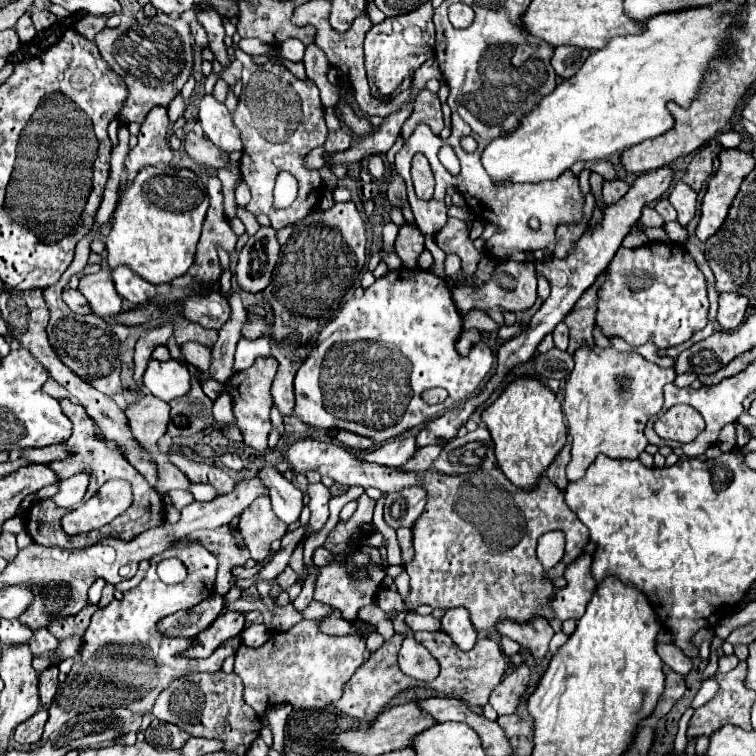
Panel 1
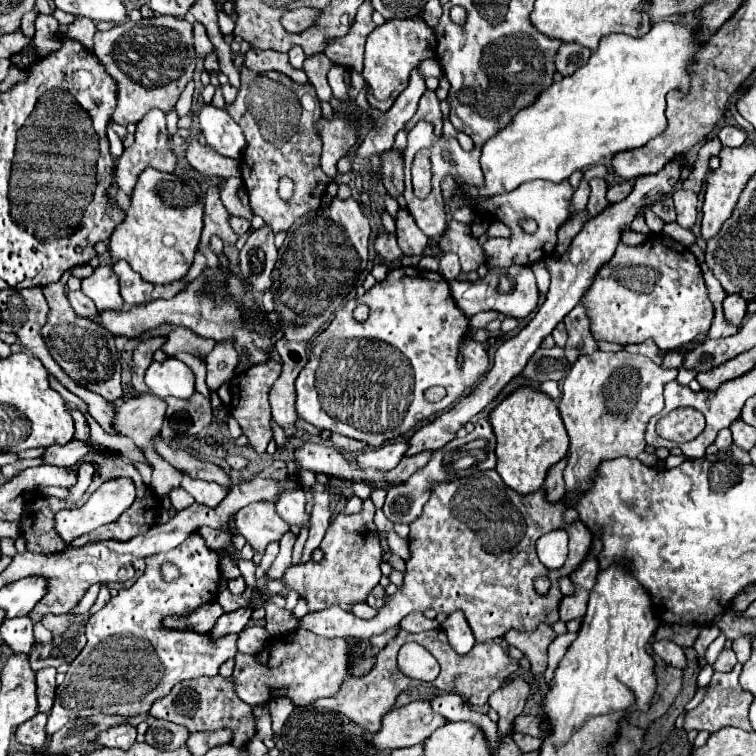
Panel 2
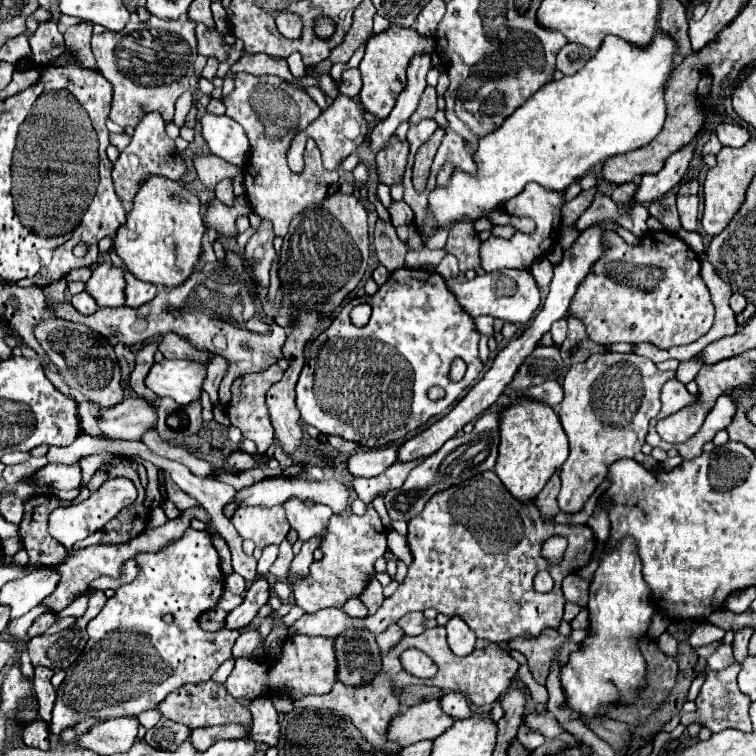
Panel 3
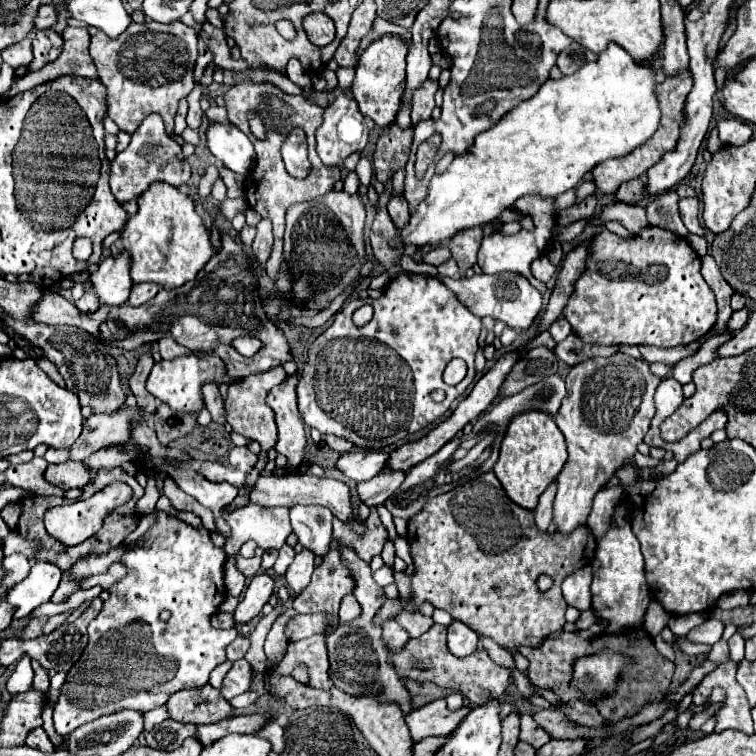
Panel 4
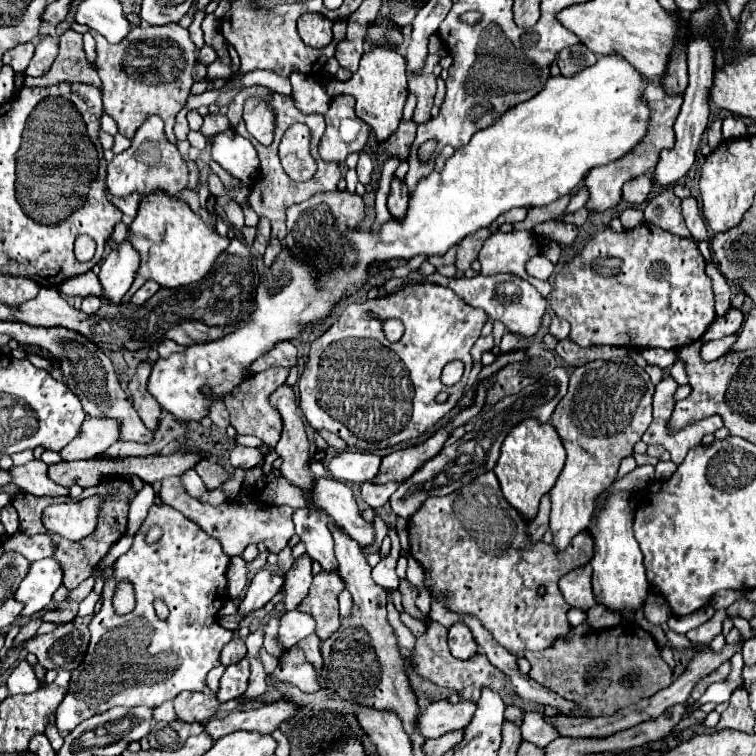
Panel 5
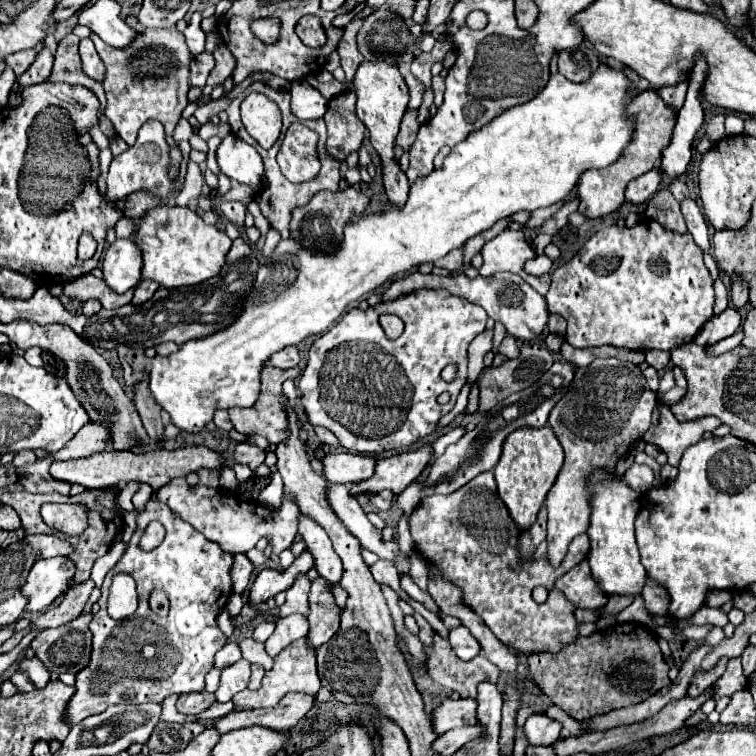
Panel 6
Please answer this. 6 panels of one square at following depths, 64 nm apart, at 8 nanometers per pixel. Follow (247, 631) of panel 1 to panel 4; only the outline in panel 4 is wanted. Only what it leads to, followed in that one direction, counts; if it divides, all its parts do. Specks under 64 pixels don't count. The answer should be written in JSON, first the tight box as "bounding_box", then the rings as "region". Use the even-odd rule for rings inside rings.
{"bounding_box":[226,636,250,662],"region":[[[238,636],[232,644],[226,646],[226,660],[236,662],[236,660],[244,658],[244,654],[248,652],[248,646],[250,646],[248,638],[246,638],[246,636]]]}

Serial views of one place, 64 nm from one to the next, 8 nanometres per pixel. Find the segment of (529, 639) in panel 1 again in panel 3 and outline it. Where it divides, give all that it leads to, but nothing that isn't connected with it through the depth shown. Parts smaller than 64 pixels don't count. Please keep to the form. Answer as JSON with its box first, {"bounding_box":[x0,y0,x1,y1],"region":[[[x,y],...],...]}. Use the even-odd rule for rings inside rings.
{"bounding_box":[508,630,580,686],"region":[[[546,630],[542,632],[542,636],[538,636],[538,640],[514,640],[514,644],[508,646],[528,658],[528,668],[534,680],[542,686],[546,686],[550,664],[554,660],[564,666],[568,662],[570,652],[580,650],[580,646],[576,648],[576,642],[570,642],[570,638],[562,636],[558,630]]]}

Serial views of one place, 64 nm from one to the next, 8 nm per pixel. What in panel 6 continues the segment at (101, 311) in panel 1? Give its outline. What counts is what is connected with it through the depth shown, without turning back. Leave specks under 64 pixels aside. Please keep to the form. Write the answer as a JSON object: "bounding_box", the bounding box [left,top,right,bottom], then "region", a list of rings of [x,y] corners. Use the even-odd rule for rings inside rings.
{"bounding_box":[104,238,142,294],"region":[[[116,238],[104,254],[104,282],[118,294],[134,288],[142,278],[142,250],[134,240]]]}

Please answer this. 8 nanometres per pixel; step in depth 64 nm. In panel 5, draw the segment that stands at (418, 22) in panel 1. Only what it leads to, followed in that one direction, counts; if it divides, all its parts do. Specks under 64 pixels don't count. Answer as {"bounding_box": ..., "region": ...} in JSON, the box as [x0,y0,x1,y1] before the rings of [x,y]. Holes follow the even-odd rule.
{"bounding_box":[324,48,408,142],"region":[[[374,48],[366,52],[360,60],[358,72],[352,74],[346,82],[336,82],[336,78],[328,78],[324,82],[324,90],[328,96],[336,96],[340,92],[346,92],[356,98],[356,114],[360,120],[364,120],[378,142],[386,142],[398,128],[402,120],[402,108],[408,98],[408,82],[406,82],[406,60],[390,48]]]}

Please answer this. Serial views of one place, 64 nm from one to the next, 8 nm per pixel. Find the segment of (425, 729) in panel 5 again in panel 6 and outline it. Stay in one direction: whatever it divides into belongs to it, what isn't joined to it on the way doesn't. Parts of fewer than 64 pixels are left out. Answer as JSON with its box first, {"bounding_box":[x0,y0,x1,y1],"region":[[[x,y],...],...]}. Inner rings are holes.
{"bounding_box":[432,698,478,734],"region":[[[472,698],[444,700],[432,714],[434,730],[438,734],[444,734],[446,730],[452,730],[452,728],[458,728],[458,726],[474,726],[474,724],[478,724],[476,706],[478,706],[478,702],[472,700]]]}

